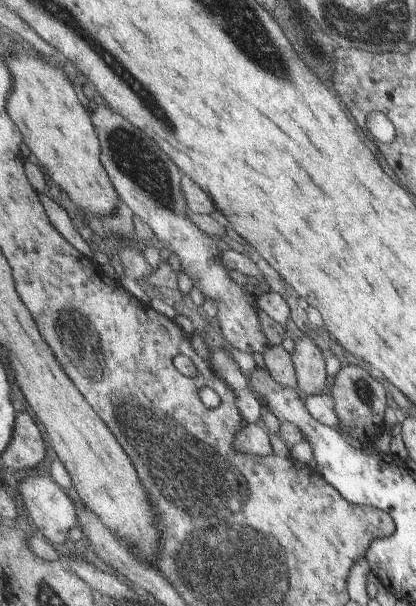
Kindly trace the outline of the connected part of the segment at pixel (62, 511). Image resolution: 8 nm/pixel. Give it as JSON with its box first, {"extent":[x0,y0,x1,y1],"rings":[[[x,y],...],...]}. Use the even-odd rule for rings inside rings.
{"extent":[19,474,80,545],"rings":[[[43,474],[21,480],[19,489],[24,505],[44,539],[57,545],[61,544],[63,540],[67,540],[67,532],[75,524],[79,525],[80,522],[76,506],[69,494],[66,493],[67,490],[54,481],[51,476],[47,478]]]}

